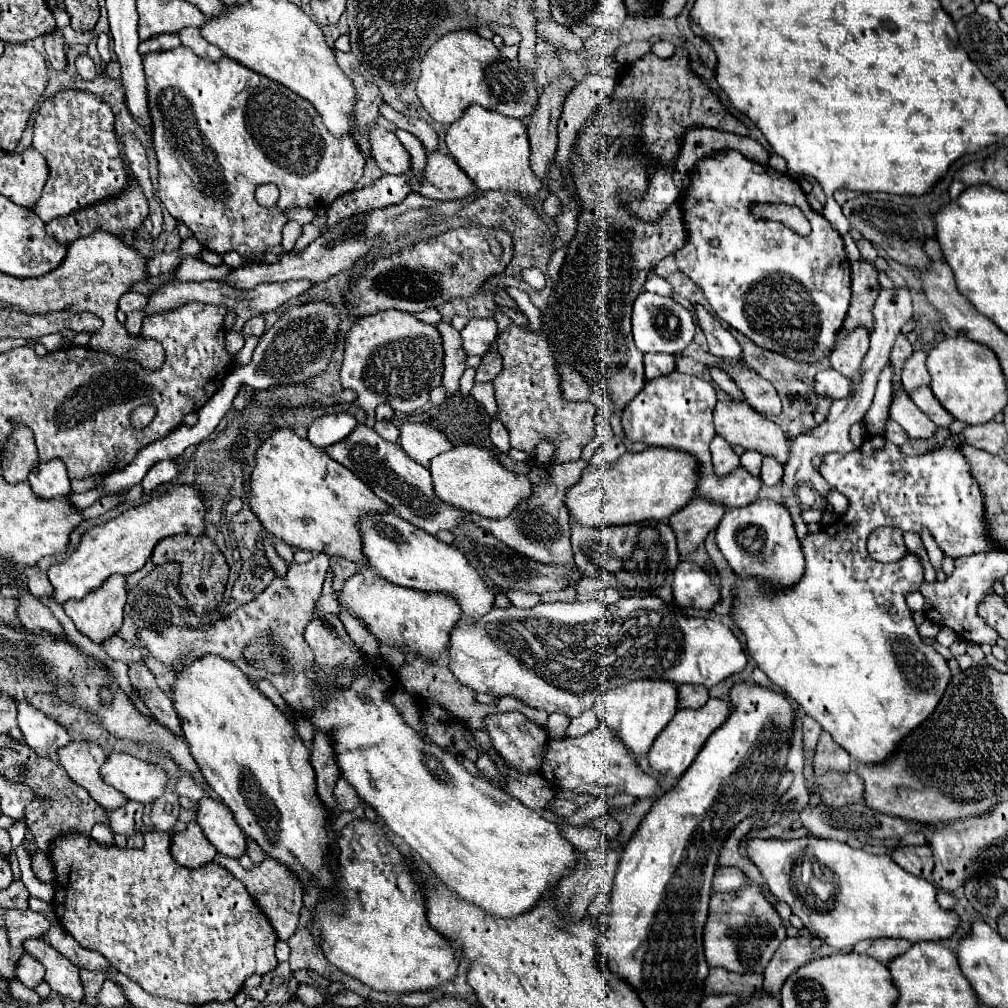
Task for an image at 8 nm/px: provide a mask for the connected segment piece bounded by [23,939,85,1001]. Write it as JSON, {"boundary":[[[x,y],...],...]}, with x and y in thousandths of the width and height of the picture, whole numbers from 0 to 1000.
{"boundary":[[[27,932],[23,936],[25,943],[31,945],[37,953],[41,953],[47,961],[45,965],[45,973],[51,977],[53,983],[57,983],[63,991],[72,991],[72,993],[82,993],[84,991],[84,983],[82,983],[82,975],[78,969],[78,961],[66,953],[66,949],[61,949],[55,941],[51,941],[51,938],[47,938],[45,934],[39,932]]]}

